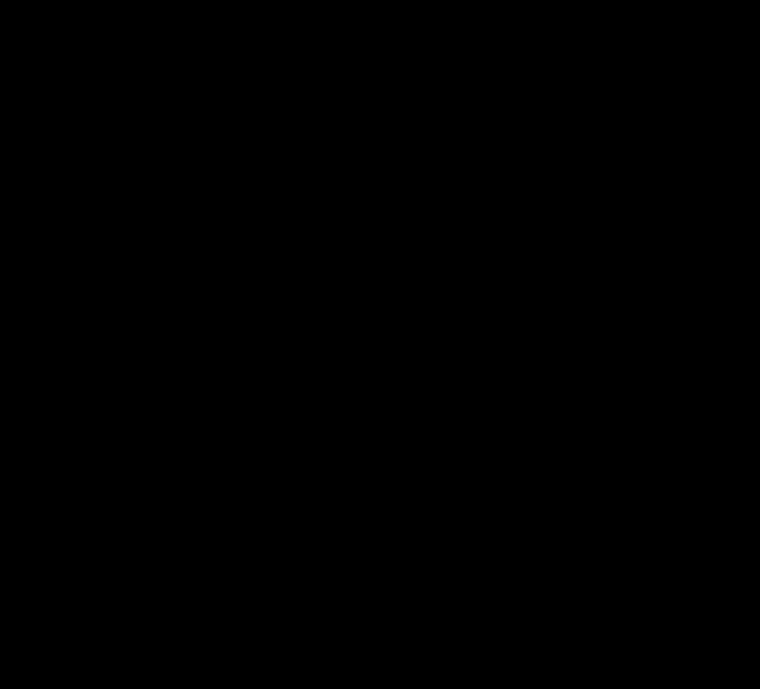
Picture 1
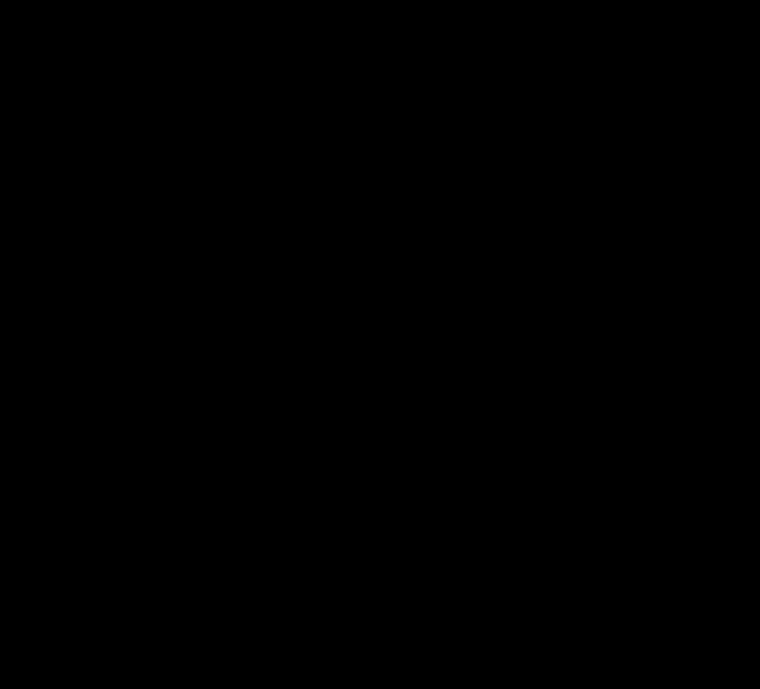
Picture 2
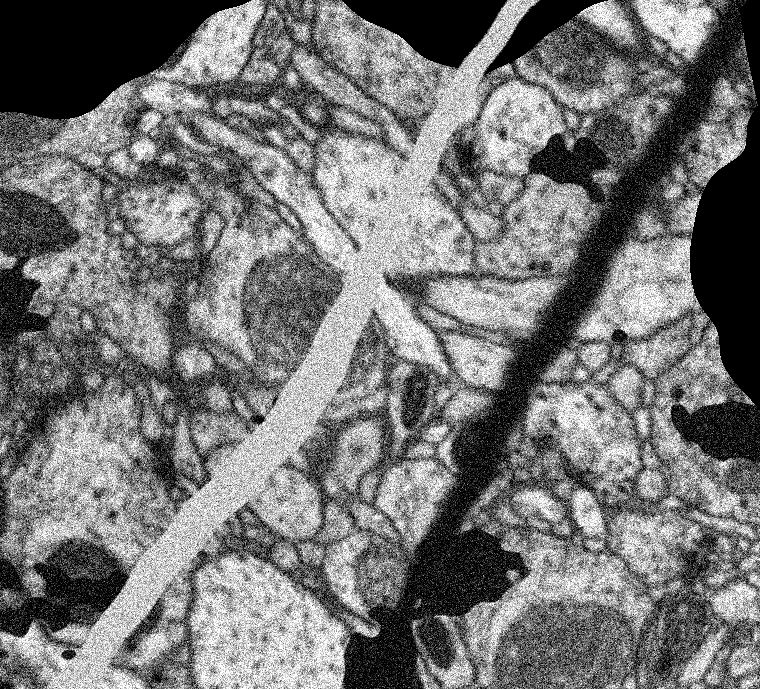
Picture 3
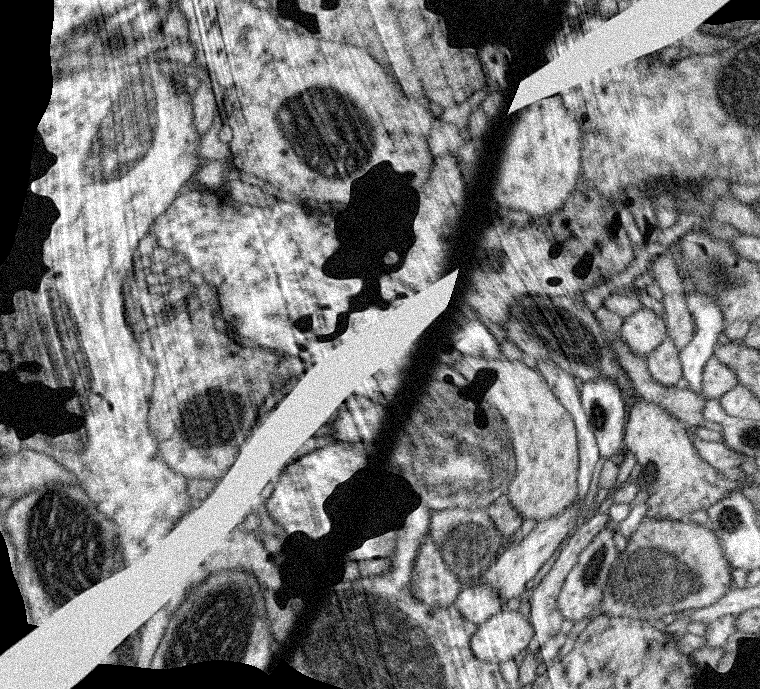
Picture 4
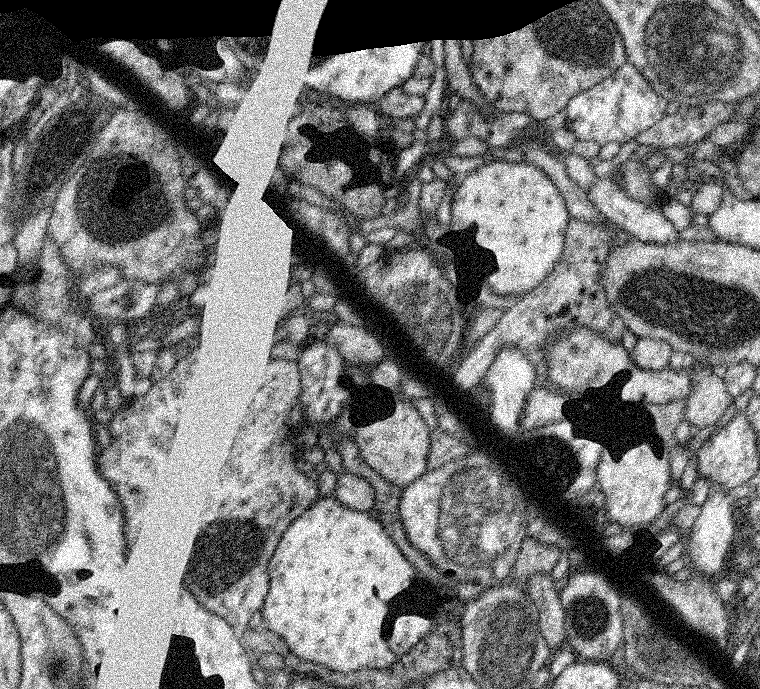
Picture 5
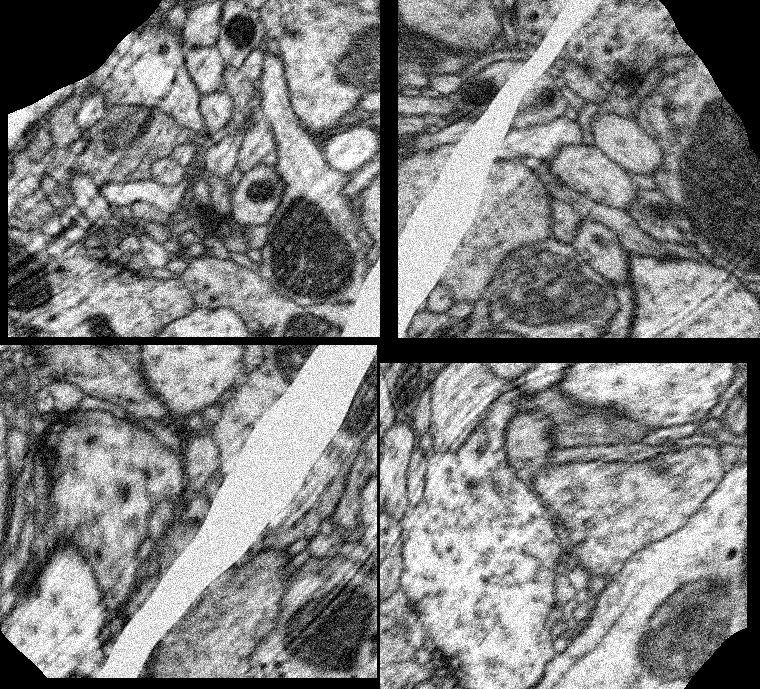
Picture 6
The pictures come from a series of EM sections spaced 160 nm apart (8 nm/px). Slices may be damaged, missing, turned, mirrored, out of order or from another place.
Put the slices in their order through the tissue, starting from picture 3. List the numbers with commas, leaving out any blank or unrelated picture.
3, 5, 4, 6

